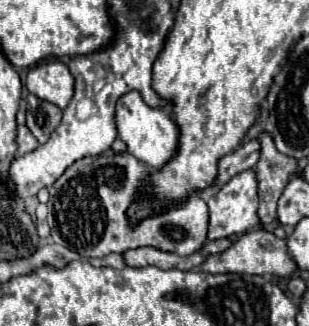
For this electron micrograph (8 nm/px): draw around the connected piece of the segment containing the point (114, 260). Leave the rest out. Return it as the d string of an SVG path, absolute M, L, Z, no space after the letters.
M110 253L110 255L106 255L106 257L100 257L100 259L88 259L94 267L114 267L114 269L124 269L126 267L126 263L124 263L124 259L122 259L122 255L118 255L118 253Z

